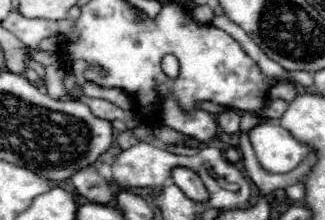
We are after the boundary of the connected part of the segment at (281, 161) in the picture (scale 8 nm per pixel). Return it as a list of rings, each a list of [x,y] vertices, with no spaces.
[[[260,123],[248,136],[260,165],[270,173],[286,173],[308,155],[308,147],[296,141],[282,125]]]

